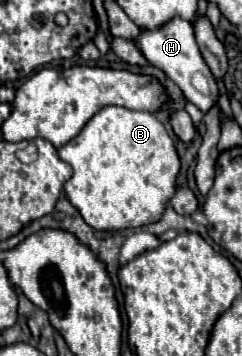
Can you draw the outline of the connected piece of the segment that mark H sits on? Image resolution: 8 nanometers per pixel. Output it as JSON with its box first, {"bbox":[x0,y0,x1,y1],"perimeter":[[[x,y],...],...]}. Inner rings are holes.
{"bbox":[134,17,218,113],"perimeter":[[[174,17],[174,19],[170,19],[166,25],[162,25],[156,31],[154,29],[140,29],[140,35],[134,39],[134,45],[140,49],[140,53],[146,57],[146,61],[150,65],[162,69],[182,89],[182,93],[186,95],[186,99],[190,103],[194,103],[200,111],[206,113],[214,105],[214,101],[218,97],[218,87],[216,87],[216,81],[214,81],[210,69],[206,67],[206,63],[204,63],[204,59],[200,55],[200,49],[196,45],[194,29],[192,29],[190,21]],[[196,71],[200,71],[206,77],[206,81],[208,81],[208,93],[206,95],[200,93],[200,91],[196,91],[194,85],[192,85],[192,77],[194,77]]]}

